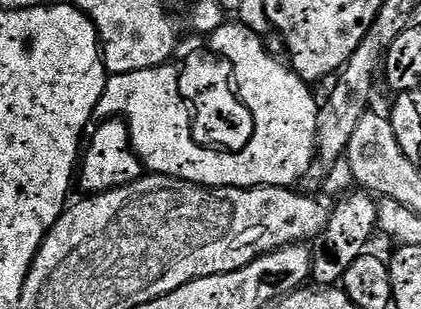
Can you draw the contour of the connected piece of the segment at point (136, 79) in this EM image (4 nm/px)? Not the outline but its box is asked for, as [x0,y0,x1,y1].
[93,64,206,184]

